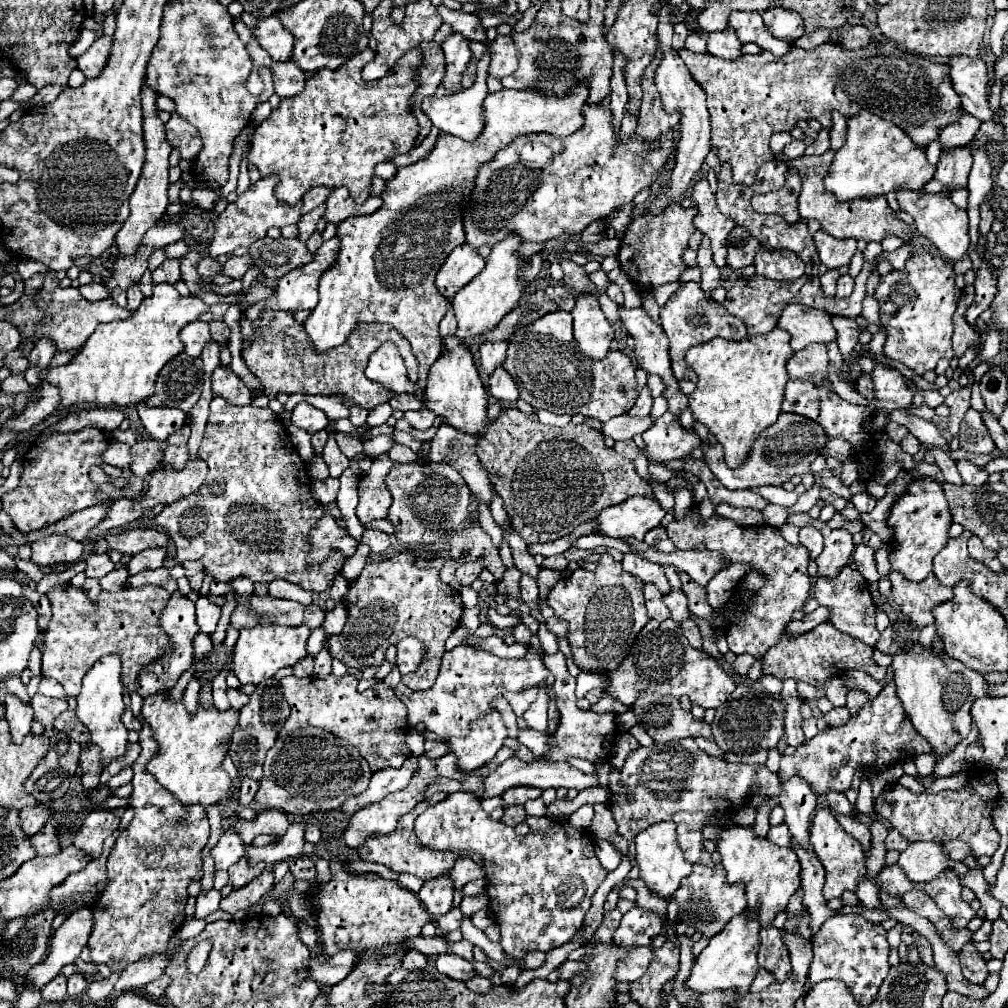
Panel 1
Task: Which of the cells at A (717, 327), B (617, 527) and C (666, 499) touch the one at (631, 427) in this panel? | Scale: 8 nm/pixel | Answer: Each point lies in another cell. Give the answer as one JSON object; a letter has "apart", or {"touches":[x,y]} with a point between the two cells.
{"A":"apart","B":"apart","C":"apart"}

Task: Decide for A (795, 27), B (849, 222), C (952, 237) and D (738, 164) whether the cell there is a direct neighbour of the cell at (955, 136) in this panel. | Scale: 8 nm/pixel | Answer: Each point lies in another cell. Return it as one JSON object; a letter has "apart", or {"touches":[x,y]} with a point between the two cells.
{"A":"apart","B":"apart","C":"apart","D":{"touches":[949,124]}}

